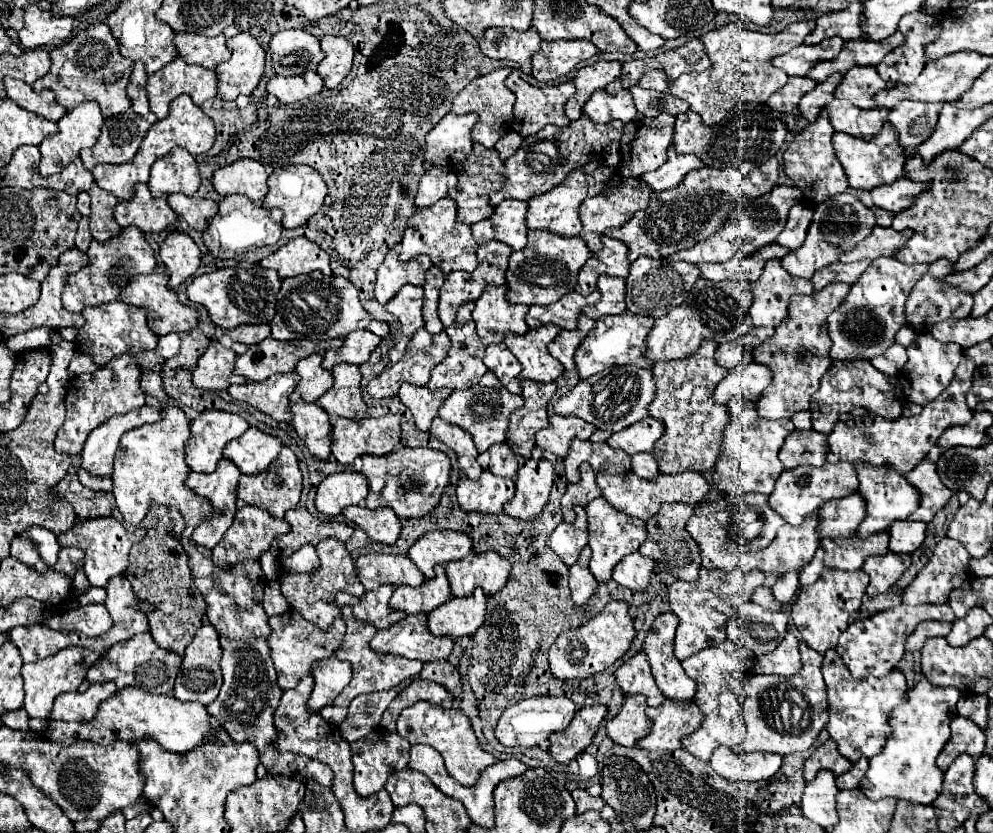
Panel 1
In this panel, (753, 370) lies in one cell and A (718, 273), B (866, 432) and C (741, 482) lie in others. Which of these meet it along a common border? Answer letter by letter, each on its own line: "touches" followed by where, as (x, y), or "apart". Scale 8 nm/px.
A: apart
B: apart
C: touches (740, 397)

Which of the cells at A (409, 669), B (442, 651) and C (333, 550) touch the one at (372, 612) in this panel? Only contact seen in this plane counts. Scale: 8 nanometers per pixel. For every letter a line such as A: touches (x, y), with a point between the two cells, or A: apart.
A: touches (358, 619)
B: touches (393, 624)
C: touches (348, 594)

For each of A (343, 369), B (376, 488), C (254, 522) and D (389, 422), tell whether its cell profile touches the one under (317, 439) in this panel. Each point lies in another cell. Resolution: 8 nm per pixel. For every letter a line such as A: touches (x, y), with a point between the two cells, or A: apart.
A: touches (322, 409)
B: apart
C: apart
D: touches (330, 441)

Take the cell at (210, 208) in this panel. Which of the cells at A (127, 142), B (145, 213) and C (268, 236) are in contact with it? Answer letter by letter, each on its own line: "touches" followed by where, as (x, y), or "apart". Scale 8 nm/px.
A: apart
B: touches (171, 207)
C: touches (211, 218)

